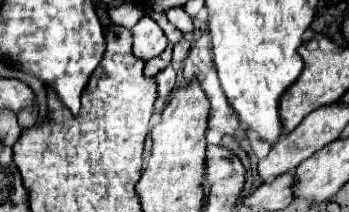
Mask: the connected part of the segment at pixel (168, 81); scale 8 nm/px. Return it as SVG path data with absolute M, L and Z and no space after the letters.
M172 65L166 67L166 69L156 75L155 79L158 83L158 95L160 95L162 99L166 99L166 97L173 91L176 84L176 77L177 72L174 71Z

